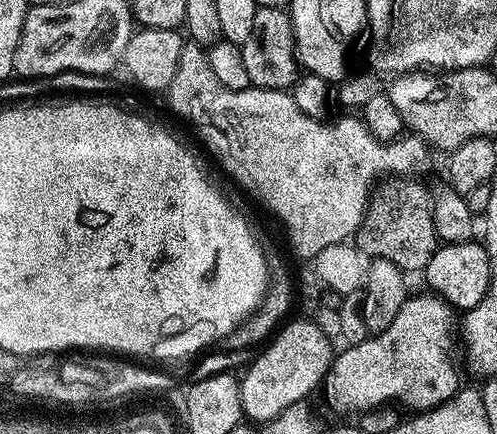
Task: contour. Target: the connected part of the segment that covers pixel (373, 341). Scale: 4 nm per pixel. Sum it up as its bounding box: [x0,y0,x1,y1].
[321,295,459,414]

